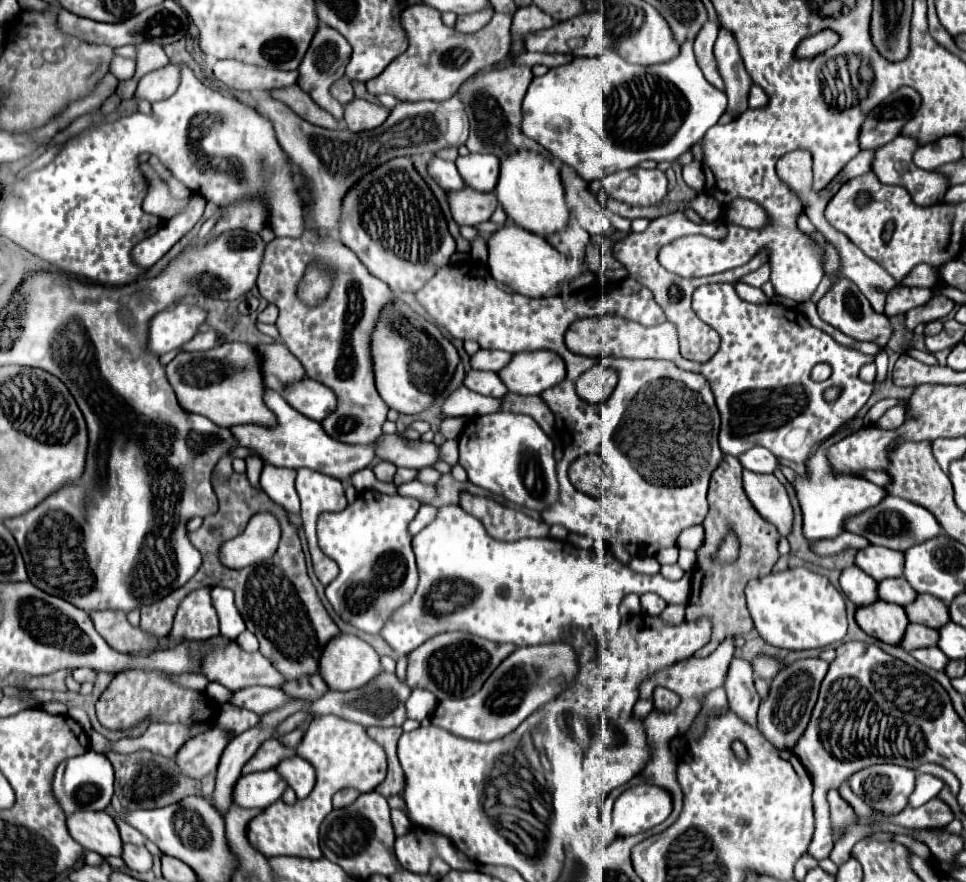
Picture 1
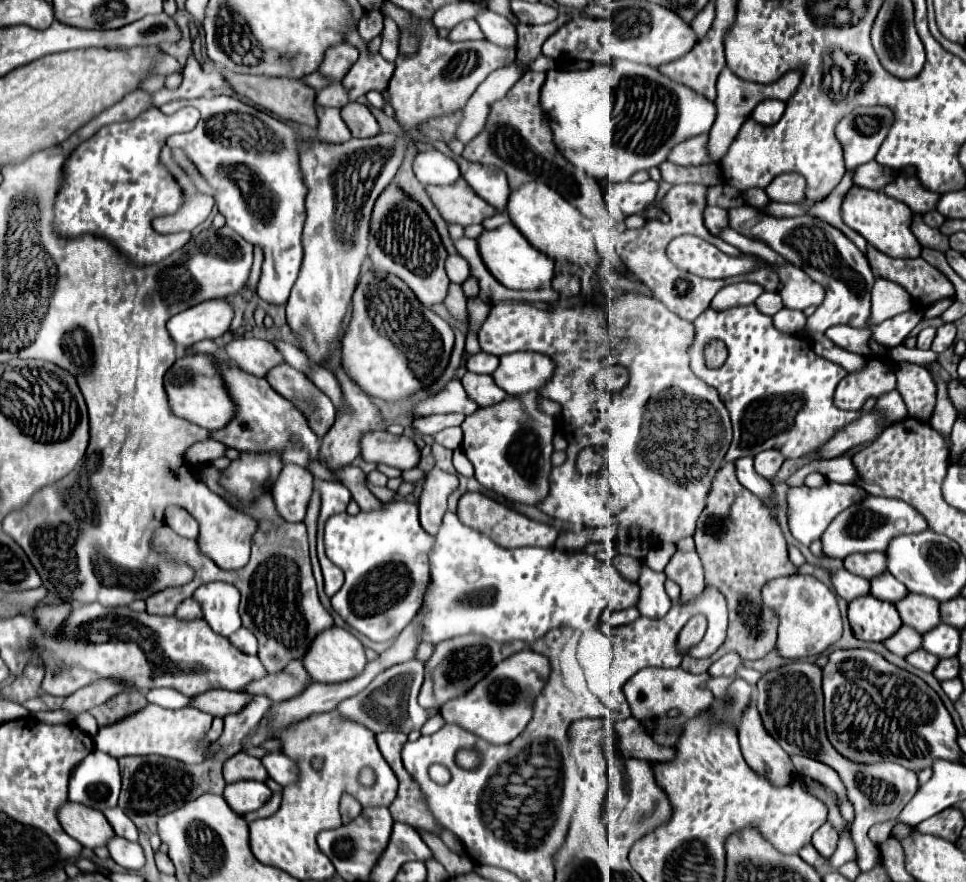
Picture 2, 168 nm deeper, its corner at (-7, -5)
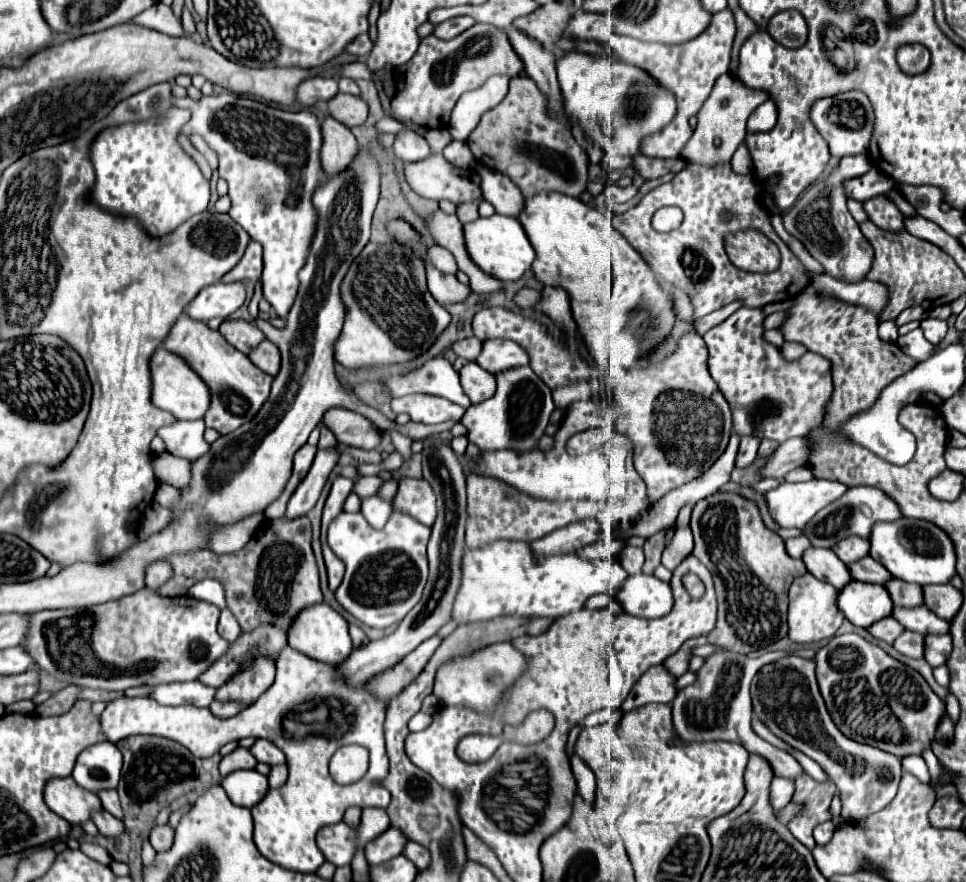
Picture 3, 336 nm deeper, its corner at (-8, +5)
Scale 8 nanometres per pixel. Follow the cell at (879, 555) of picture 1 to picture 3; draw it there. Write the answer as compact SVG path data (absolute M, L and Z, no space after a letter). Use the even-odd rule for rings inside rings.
M850 536L850 538L844 538L844 542L838 542L832 550L838 554L840 560L844 560L846 564L852 564L868 556L868 546L870 546L868 540Z

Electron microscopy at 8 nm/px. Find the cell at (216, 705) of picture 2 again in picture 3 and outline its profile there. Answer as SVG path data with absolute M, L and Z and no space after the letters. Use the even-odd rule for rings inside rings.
M198 680L192 682L174 682L174 684L160 684L154 686L150 698L154 698L160 704L168 706L180 706L180 704L194 704L208 708L216 696L216 688L206 686Z

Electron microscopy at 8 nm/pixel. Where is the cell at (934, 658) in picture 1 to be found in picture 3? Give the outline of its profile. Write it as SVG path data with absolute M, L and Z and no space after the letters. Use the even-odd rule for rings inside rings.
M906 630L900 638L896 638L894 648L908 658L922 658L924 656L924 636Z

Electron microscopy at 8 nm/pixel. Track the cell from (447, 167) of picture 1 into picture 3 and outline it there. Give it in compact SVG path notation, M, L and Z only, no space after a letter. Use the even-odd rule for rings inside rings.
M400 132L394 142L394 154L404 162L418 162L430 158L434 152L426 138L418 136L416 132Z

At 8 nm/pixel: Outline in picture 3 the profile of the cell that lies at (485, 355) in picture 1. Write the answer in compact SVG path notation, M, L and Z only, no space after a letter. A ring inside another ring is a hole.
M472 336L472 338L466 338L466 340L458 340L452 344L454 352L466 360L476 360L480 356L480 350L482 350L482 342Z

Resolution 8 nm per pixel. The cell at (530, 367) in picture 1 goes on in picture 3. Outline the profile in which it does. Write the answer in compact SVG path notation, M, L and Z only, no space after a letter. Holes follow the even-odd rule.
M486 340L482 354L476 360L490 374L500 374L510 368L520 368L530 364L528 352L512 340Z

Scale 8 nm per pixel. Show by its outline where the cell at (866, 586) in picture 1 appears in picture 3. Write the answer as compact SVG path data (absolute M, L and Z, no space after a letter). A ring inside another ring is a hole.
M808 548L802 556L808 572L812 572L816 578L832 584L834 588L842 590L848 582L852 582L852 574L836 554L828 548Z

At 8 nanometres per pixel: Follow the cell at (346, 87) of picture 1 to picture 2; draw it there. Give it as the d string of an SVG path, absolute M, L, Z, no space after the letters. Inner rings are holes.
M333 82L327 88L323 88L321 92L317 92L317 106L331 106L331 108L343 108L349 100L347 100L347 92L343 88L341 82Z

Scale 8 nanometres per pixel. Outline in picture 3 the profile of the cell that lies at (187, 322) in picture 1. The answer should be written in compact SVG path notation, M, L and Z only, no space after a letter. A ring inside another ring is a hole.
M212 284L200 290L200 294L184 308L184 314L198 322L208 322L212 318L226 320L232 312L236 312L246 300L244 284Z

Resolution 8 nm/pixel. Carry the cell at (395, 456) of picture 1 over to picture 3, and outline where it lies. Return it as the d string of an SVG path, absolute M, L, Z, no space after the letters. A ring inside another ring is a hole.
M332 408L324 414L324 424L334 432L336 440L346 446L376 450L382 442L380 428L366 416L348 408Z

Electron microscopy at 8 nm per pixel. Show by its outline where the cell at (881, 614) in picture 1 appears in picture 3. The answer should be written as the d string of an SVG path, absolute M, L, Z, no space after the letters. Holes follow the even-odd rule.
M852 580L840 590L838 608L854 626L868 628L874 622L892 616L894 606L884 586Z

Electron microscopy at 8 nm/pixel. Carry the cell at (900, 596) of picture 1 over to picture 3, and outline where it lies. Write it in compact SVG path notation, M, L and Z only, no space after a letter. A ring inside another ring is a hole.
M866 556L860 562L848 564L850 574L854 580L860 582L870 582L870 584L884 584L888 582L888 578L892 578L892 574L888 574L888 570L884 570L884 566L880 566L874 558Z

